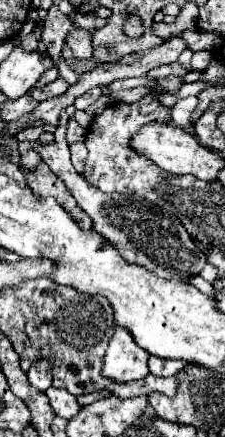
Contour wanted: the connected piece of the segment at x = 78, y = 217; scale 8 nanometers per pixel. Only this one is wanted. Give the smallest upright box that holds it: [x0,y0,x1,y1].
[25,163,93,231]

